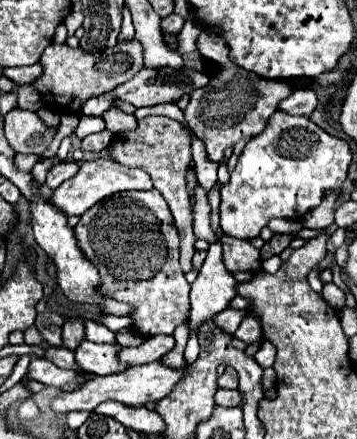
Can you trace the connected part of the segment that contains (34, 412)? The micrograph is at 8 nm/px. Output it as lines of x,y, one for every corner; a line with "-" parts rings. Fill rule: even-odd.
24,399
22,405
20,405
20,415
24,419
34,419
34,417
40,415
40,411
38,411
38,407
36,407
36,403
32,399

